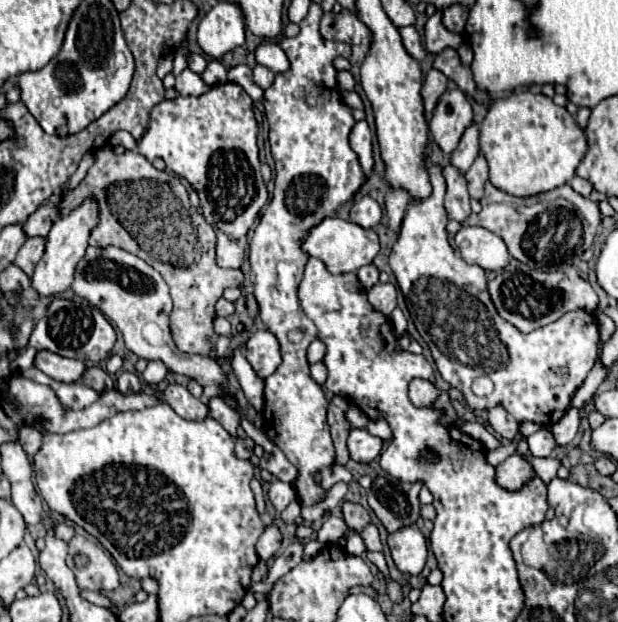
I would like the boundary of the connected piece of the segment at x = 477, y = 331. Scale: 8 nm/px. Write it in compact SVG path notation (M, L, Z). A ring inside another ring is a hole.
M429 167L429 177L433 185L431 197L409 203L399 239L389 255L391 271L405 295L419 335L429 345L441 377L451 387L463 391L471 409L491 409L501 403L517 423L557 423L567 413L575 391L583 385L595 363L599 341L597 319L587 311L573 311L531 333L521 333L511 323L505 323L489 297L485 271L477 265L467 265L449 245L441 167ZM481 375L489 377L495 385L487 397L477 397L471 391L471 383Z

